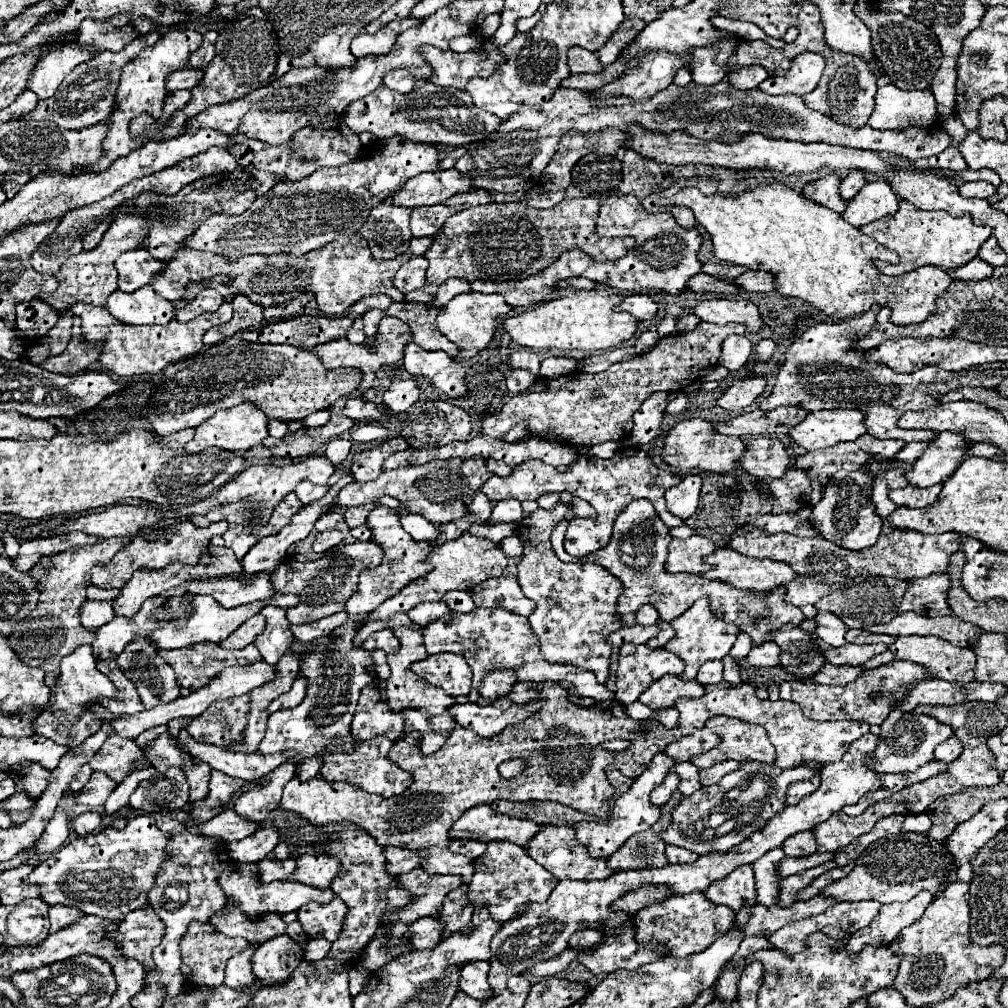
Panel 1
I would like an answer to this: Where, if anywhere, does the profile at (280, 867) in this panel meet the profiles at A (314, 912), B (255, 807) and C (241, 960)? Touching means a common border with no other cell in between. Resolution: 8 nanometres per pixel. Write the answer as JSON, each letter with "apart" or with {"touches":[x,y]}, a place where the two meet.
{"A":"apart","B":"apart","C":"apart"}

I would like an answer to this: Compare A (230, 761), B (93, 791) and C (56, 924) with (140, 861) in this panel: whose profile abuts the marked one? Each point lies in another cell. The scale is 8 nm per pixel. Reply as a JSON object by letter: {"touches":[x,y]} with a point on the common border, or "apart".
{"A":"apart","B":"apart","C":{"touches":[69,906]}}

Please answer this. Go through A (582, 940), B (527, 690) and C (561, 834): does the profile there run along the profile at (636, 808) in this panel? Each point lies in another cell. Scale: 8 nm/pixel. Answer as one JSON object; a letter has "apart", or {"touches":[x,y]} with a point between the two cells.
{"A":"apart","B":{"touches":[648,764]},"C":{"touches":[586,846]}}

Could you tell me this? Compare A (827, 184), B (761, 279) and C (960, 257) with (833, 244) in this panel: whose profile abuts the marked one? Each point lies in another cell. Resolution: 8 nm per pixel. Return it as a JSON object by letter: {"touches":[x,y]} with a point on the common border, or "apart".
{"A":{"touches":[819,204]},"B":{"touches":[765,272]},"C":{"touches":[896,258]}}

